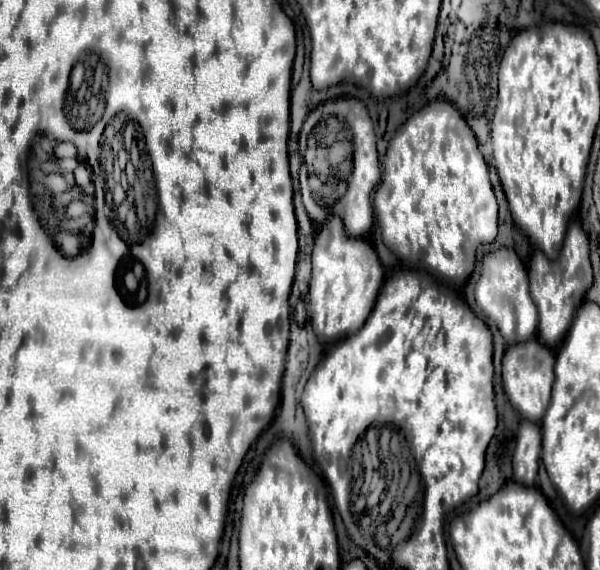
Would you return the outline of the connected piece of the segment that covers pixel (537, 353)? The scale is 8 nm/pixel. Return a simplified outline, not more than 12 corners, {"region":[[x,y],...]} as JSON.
{"region":[[536,338],[502,358],[504,392],[540,424],[554,384],[554,352]]}

